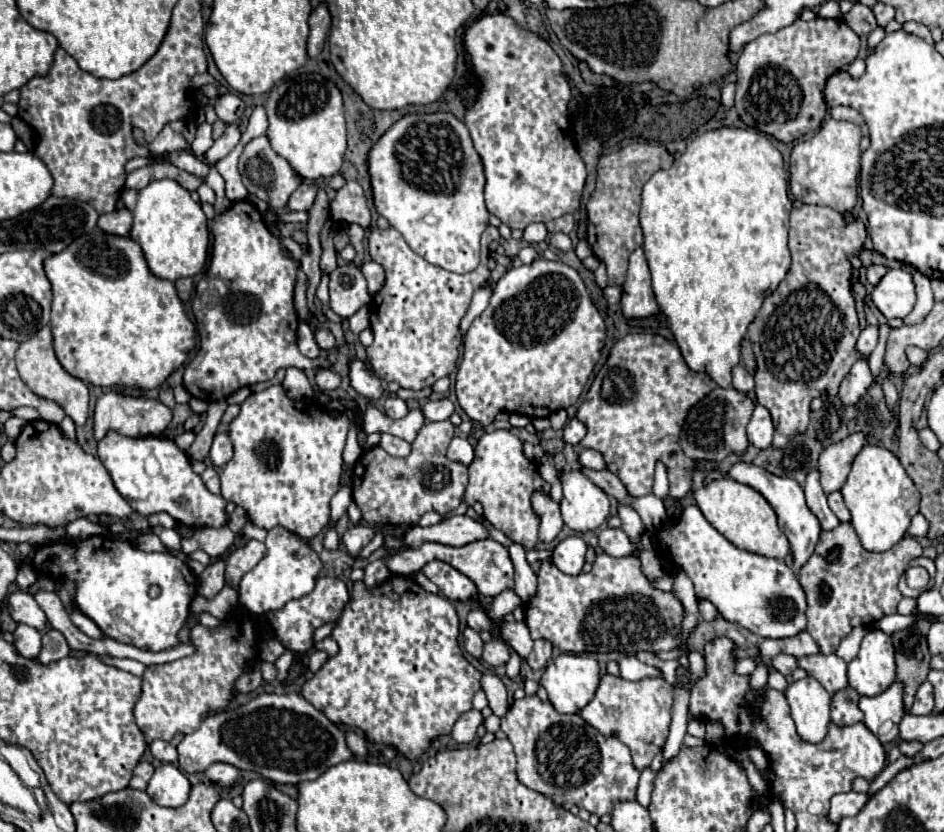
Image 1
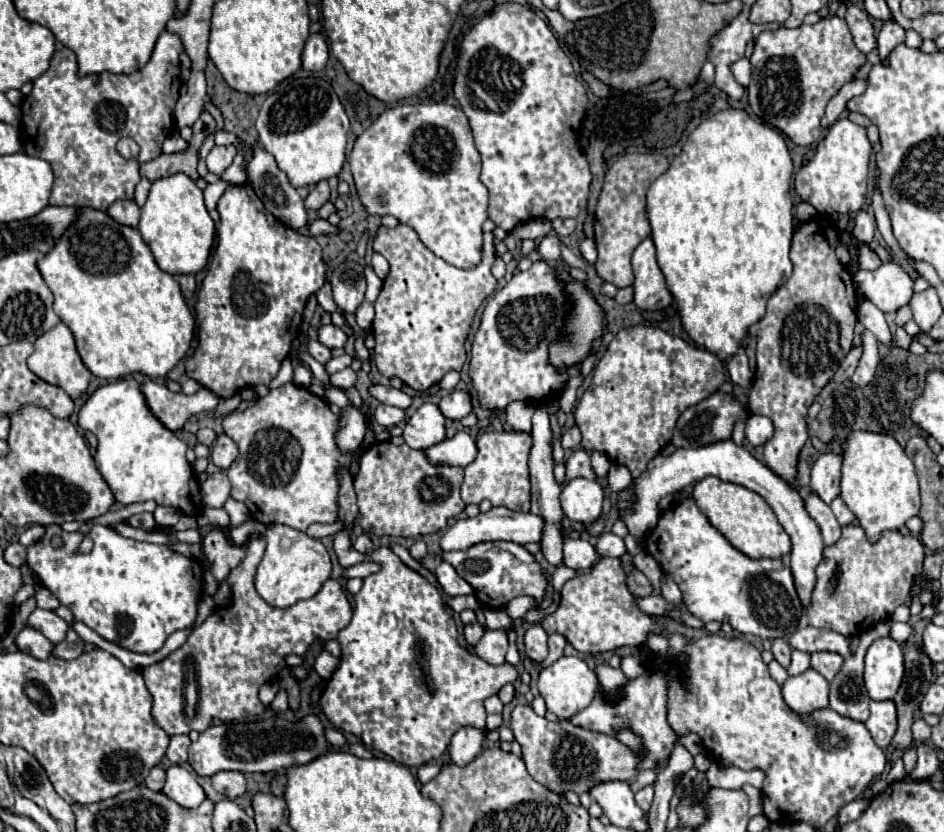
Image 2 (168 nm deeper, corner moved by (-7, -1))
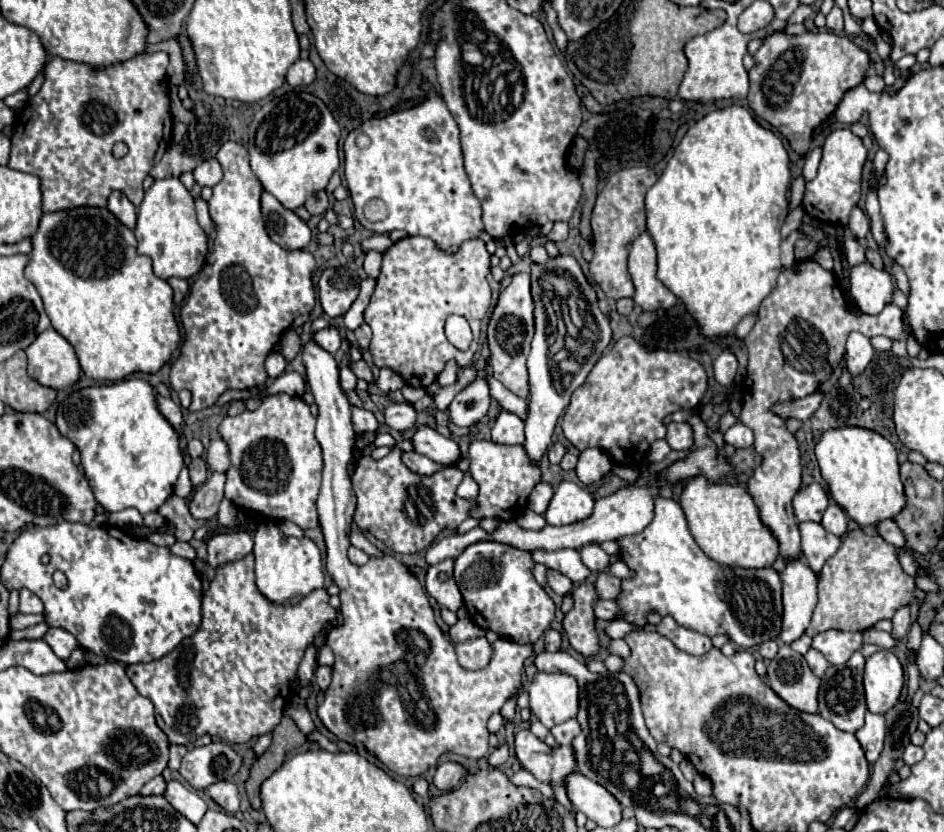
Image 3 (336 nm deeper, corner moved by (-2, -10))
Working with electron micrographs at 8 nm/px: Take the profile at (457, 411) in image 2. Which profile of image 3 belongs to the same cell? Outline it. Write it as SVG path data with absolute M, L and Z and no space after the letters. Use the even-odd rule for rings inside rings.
M476 378L448 406L450 420L456 426L474 426L488 414L490 400L490 386L486 378Z

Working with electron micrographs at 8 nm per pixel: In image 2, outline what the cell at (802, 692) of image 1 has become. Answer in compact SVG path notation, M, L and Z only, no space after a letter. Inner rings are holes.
M813 669L797 677L789 677L783 683L785 703L799 715L813 713L817 709L829 707L829 683L823 675Z

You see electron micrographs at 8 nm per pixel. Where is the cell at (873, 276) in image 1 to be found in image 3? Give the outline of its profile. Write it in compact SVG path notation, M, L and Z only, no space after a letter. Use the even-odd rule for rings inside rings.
M846 236L844 238L844 252L846 252L846 258L848 258L848 264L850 266L856 266L856 264L866 262L866 258L864 258L866 248L860 246L854 236Z

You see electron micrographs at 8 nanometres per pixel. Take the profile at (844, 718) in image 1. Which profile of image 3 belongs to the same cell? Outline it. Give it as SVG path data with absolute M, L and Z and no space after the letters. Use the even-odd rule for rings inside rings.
M856 652L844 666L830 666L820 684L818 692L818 706L820 716L830 720L836 728L844 732L856 732L864 726L864 714L866 714L866 700L864 700L864 686L862 686L862 670L864 670L864 656L862 652Z

